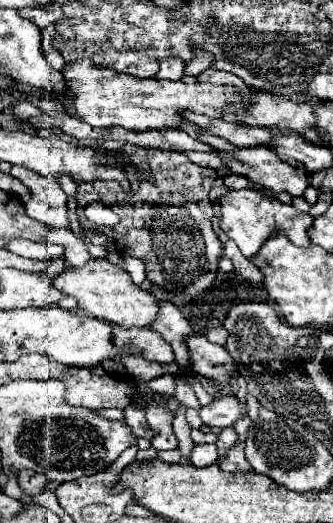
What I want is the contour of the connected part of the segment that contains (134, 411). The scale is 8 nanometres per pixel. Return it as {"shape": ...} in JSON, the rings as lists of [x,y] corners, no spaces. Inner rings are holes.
{"shape":[[[127,407],[125,409],[125,421],[129,423],[129,427],[133,429],[135,437],[145,437],[145,439],[153,439],[155,431],[149,427],[147,419],[145,419],[145,411],[137,409],[137,407]]]}

